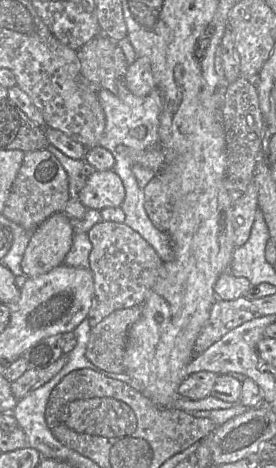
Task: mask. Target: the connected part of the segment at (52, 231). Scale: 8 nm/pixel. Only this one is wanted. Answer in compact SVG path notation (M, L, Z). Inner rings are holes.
M55 213L31 234L21 269L26 277L48 273L62 265L71 249L74 232L65 213Z

